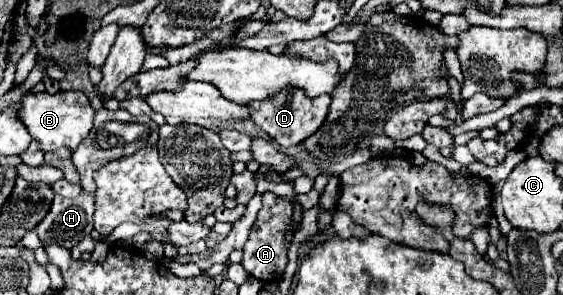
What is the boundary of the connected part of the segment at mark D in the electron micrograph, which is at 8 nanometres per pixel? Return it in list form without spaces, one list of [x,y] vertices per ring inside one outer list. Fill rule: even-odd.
[[[292,90],[292,94],[280,94],[264,102],[252,102],[248,106],[252,112],[252,122],[260,126],[274,142],[278,142],[280,146],[296,146],[304,142],[308,136],[312,136],[322,126],[324,118],[328,116],[330,100],[332,98],[328,94],[310,100],[304,96],[302,90]]]

